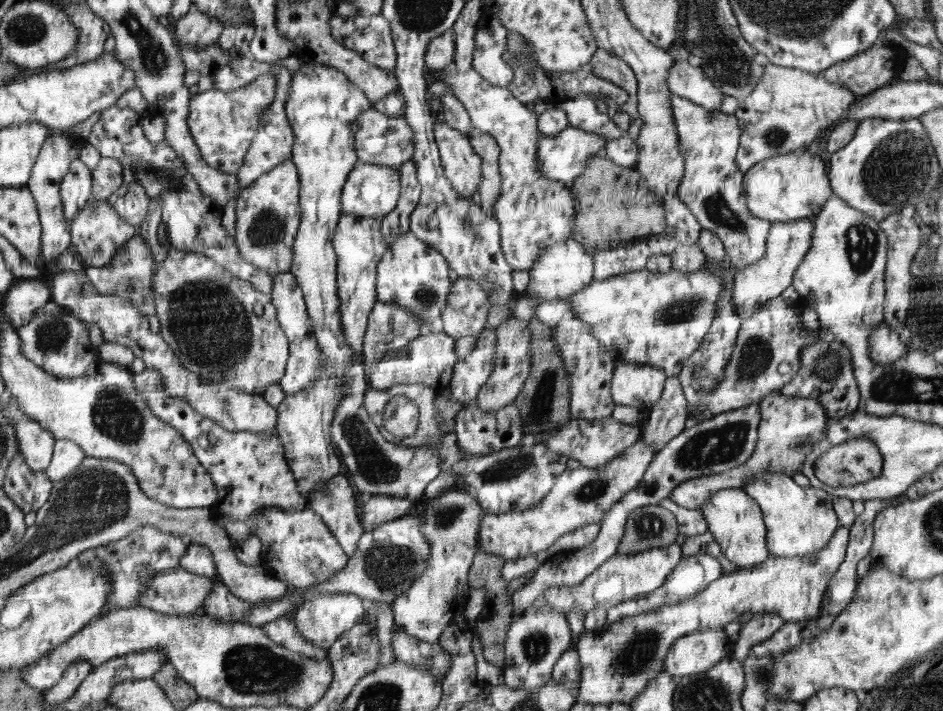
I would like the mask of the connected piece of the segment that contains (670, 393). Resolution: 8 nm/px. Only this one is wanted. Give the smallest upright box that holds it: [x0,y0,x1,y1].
[640,377,689,450]

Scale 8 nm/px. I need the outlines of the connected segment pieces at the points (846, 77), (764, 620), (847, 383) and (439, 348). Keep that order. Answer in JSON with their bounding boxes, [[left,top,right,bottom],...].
[[822,36,908,97],[722,613,784,663],[779,339,861,424],[367,327,458,391]]

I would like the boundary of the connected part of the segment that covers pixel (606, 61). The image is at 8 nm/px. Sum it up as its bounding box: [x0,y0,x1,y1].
[590,48,636,94]

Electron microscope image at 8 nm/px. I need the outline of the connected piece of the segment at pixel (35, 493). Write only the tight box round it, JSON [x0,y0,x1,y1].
[4,453,54,513]

